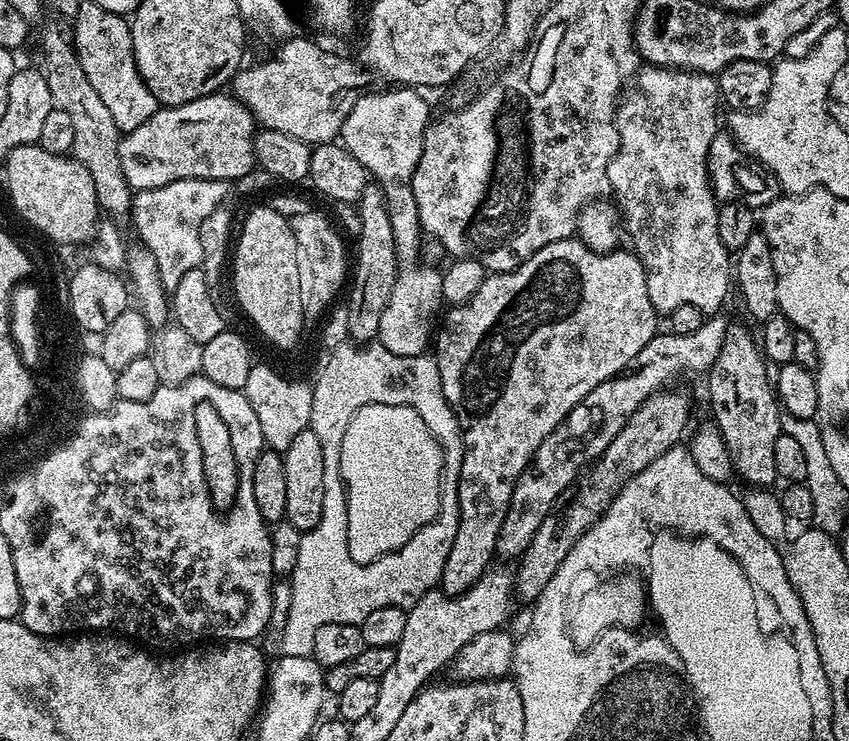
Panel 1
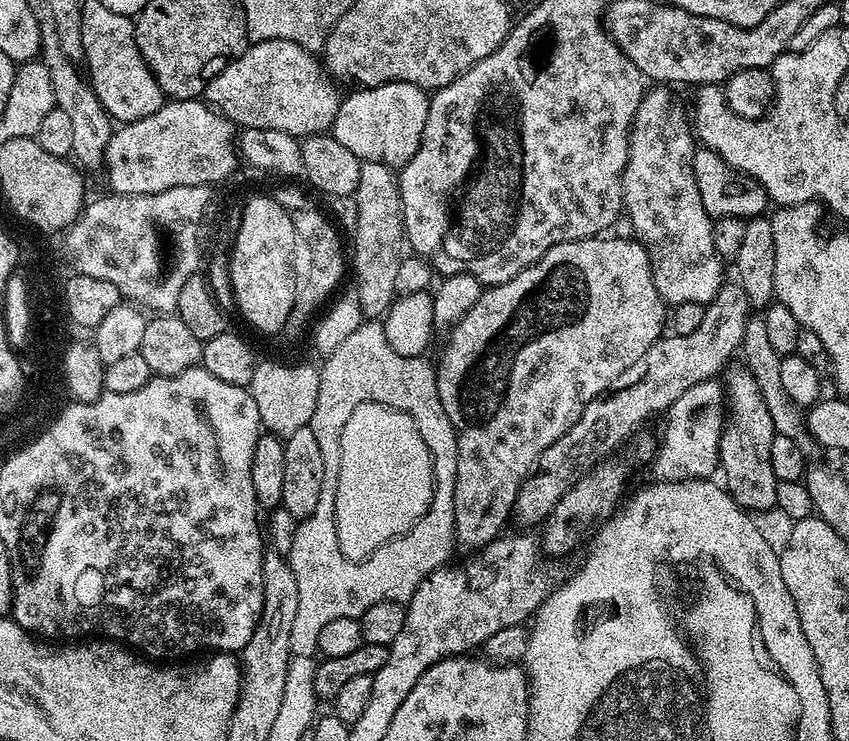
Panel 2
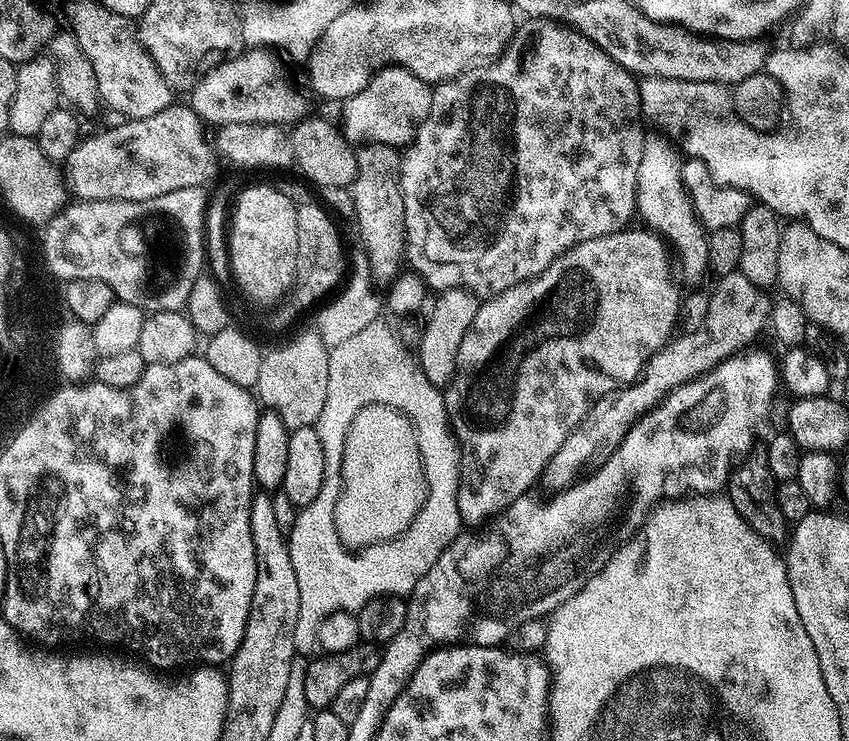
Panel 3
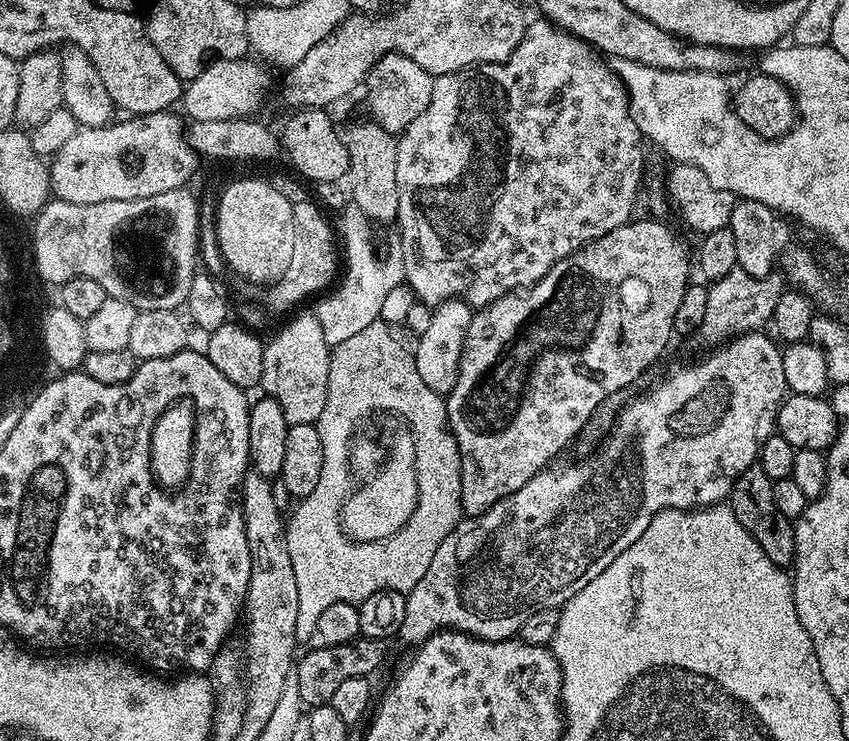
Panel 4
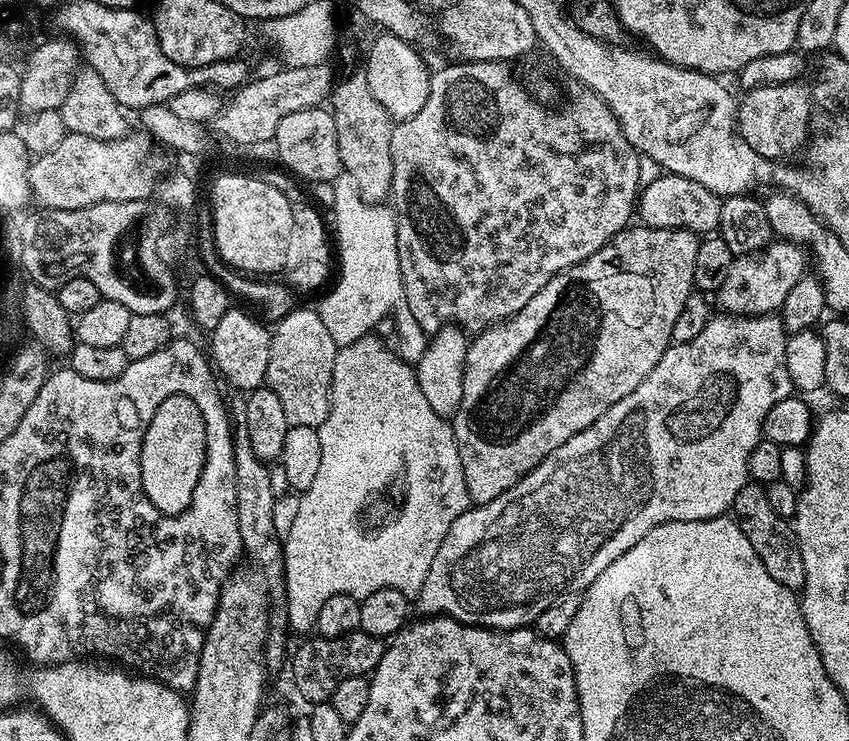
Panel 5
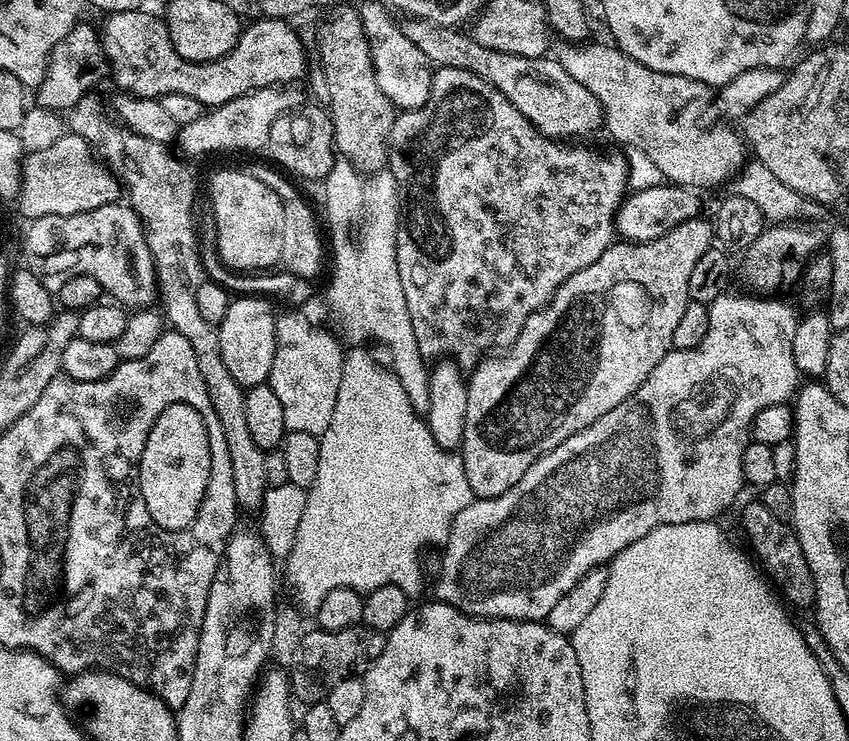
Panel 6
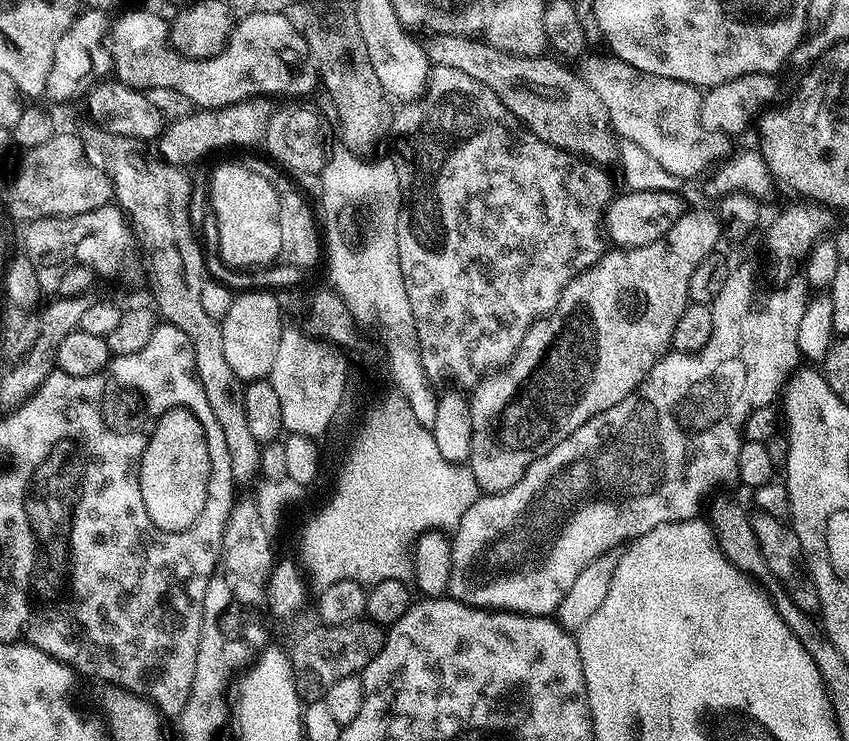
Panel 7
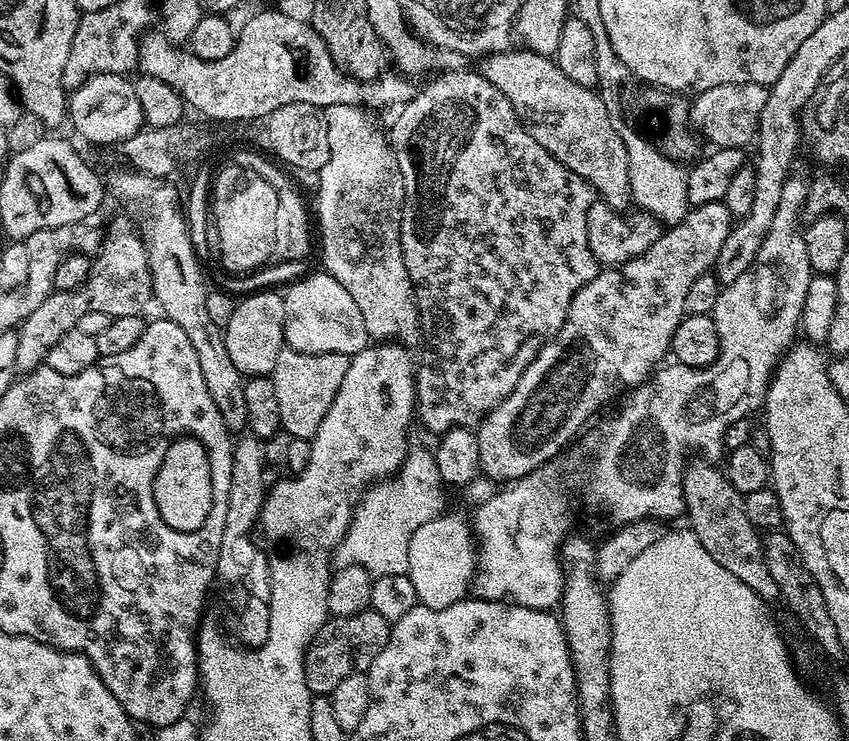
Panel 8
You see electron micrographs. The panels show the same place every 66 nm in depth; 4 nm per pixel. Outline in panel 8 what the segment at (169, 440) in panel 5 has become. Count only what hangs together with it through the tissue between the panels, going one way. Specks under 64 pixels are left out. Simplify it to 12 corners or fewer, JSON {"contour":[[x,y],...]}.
{"contour":[[177,437],[154,470],[161,523],[194,530],[210,514],[205,447]]}

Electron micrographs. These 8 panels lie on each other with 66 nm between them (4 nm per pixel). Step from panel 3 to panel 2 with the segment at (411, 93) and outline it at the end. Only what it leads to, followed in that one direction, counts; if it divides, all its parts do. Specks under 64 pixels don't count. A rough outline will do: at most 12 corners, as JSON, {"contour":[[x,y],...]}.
{"contour":[[391,80],[341,99],[330,135],[361,162],[414,158],[429,93]]}

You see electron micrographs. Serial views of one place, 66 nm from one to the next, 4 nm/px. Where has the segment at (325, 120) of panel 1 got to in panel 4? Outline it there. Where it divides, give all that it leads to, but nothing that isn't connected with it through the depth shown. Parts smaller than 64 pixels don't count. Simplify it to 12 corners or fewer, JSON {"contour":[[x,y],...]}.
{"contour":[[252,58],[213,60],[183,85],[183,115],[251,117],[269,69]]}

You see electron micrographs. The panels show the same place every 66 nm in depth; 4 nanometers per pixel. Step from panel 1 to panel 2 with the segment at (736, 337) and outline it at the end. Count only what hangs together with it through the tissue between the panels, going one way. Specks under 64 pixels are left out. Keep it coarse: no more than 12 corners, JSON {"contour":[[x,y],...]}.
{"contour":[[723,373],[723,487],[749,514],[776,508],[777,433],[755,374]]}

